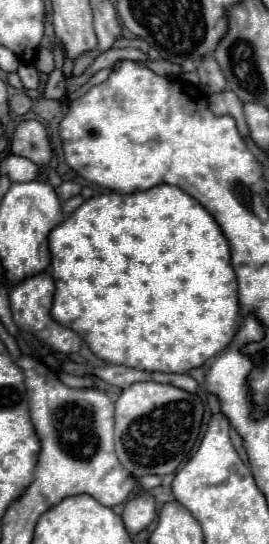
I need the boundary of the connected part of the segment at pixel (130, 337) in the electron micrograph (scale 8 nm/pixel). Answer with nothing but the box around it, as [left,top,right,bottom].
[50,184,240,372]

